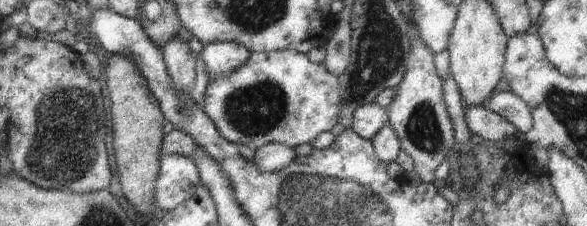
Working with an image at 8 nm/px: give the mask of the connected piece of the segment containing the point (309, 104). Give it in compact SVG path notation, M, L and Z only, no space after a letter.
M299 51L253 52L251 59L237 71L223 77L208 77L204 95L204 111L216 124L217 131L233 145L246 145L259 150L273 143L283 143L291 149L310 144L325 131L331 131L341 117L341 89L339 79L323 63L315 64Z

